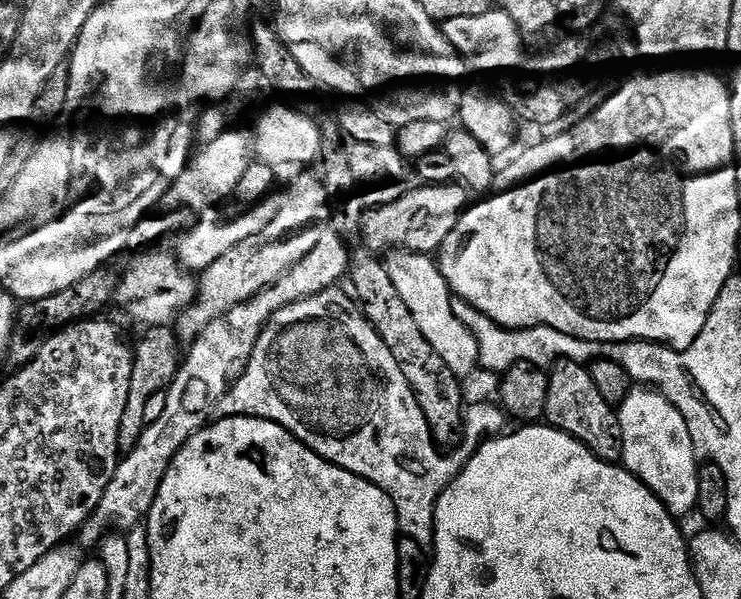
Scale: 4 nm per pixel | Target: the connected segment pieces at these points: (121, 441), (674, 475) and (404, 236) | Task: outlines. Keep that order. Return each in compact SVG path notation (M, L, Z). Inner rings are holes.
M152 326L137 344L132 354L132 373L130 374L130 394L126 398L126 410L122 414L122 422L118 426L118 446L121 453L128 453L138 446L138 438L142 438L146 427L146 402L154 398L154 394L165 391L171 386L173 378L178 374L182 363L182 352L176 349L178 337L171 327Z
M648 386L633 387L627 398L619 404L618 415L622 430L623 467L627 468L630 474L637 476L665 504L673 516L683 518L691 508L693 511L700 503L698 474L700 473L701 461L696 460L698 449L690 438L686 418L682 418L680 411L668 401L663 392L653 390Z
M460 182L424 184L419 187L413 192L405 191L404 196L398 198L398 202L390 202L390 206L373 208L365 215L362 240L369 251L375 254L388 254L396 249L432 254L446 242L446 238L460 221L462 209L469 203L470 193Z

